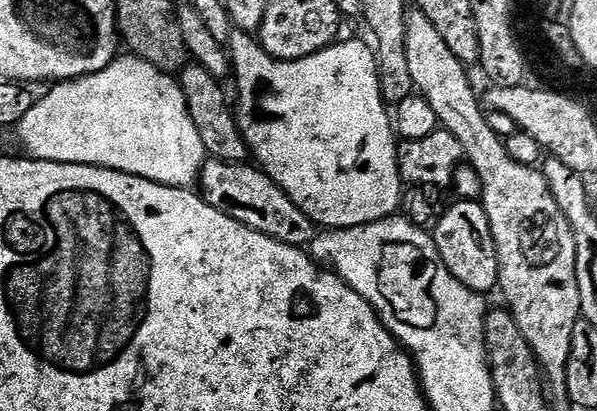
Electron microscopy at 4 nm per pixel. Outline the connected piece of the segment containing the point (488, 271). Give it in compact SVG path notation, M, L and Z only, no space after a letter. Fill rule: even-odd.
M475 200L455 201L453 208L448 208L440 216L436 229L430 235L442 262L446 262L446 270L462 282L473 294L485 294L500 283L500 267L498 266L498 250L494 246L494 234L490 230L490 222L486 218L483 203Z

